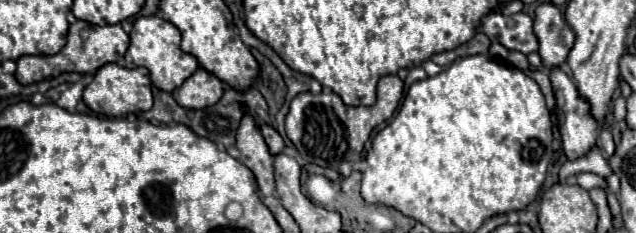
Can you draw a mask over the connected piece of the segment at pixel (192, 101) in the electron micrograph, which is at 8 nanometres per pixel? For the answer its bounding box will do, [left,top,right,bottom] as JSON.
[175,69,223,109]

